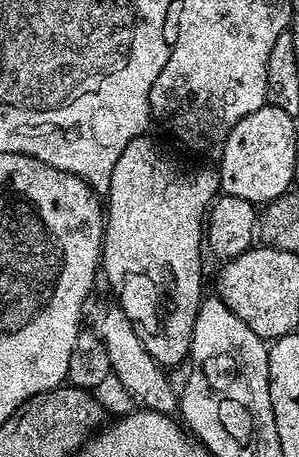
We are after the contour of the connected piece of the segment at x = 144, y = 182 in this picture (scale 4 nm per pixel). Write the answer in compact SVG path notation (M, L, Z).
M145 135L135 137L126 145L122 154L118 157L118 162L114 165L114 171L111 172L110 187L106 194L106 220L104 223L104 244L102 246L102 277L108 280L108 285L112 288L115 304L118 305L126 318L133 325L138 339L141 341L145 351L153 357L156 363L161 367L168 365L180 365L185 360L189 360L192 352L192 332L196 316L200 310L200 303L206 296L204 290L204 279L200 275L200 249L202 253L202 242L206 237L206 218L208 210L211 209L213 201L220 193L219 174L212 168L206 167L188 167L178 163L170 156L166 155L151 139L151 136Z

